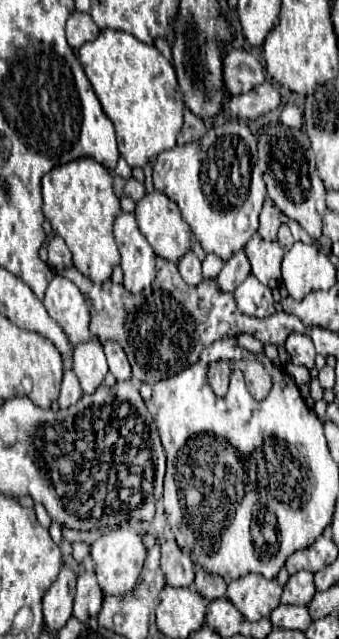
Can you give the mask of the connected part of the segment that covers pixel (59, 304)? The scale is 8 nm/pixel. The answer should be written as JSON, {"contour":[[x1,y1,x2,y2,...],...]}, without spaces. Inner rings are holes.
{"contour":[[55,274,45,290,43,304,49,316,65,330,73,346,91,338,87,302,71,280]]}

